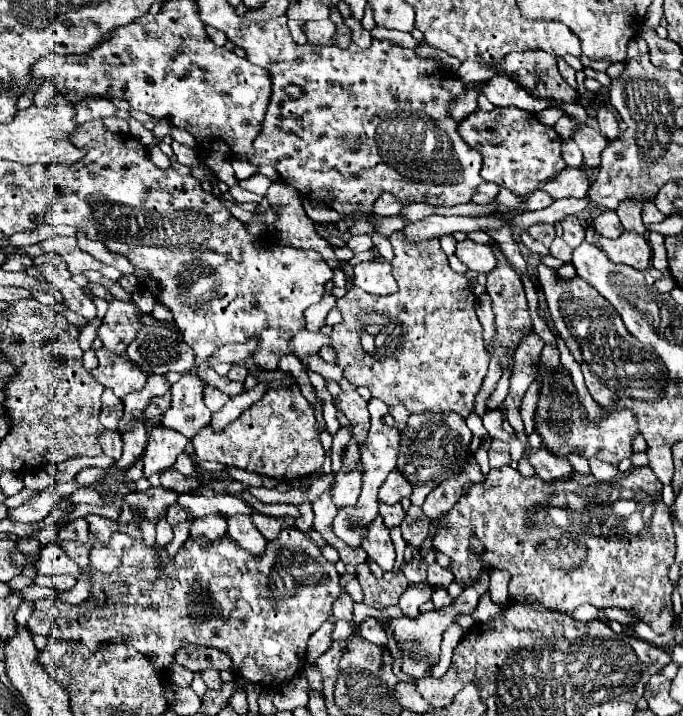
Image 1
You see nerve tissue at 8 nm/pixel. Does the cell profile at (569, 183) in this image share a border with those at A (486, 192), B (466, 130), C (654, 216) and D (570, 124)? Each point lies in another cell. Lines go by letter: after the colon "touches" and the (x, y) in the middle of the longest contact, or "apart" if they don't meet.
A: apart
B: touches (555, 176)
C: apart
D: apart

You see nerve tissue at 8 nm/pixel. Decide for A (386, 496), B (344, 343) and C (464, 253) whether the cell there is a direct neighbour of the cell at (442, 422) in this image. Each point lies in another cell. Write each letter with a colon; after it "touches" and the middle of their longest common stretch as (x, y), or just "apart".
A: touches (406, 480)
B: touches (440, 414)
C: apart

